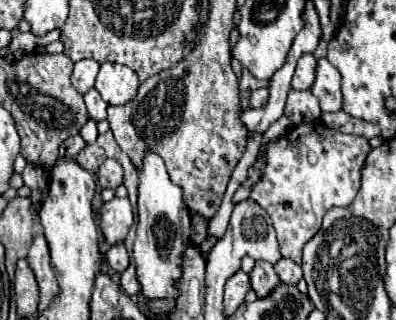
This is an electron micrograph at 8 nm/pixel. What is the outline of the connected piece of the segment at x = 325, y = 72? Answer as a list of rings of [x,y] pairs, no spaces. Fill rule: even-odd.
[[[328,58],[318,60],[316,80],[314,80],[310,90],[318,98],[322,112],[338,112],[338,110],[342,110],[340,72],[328,62]]]

